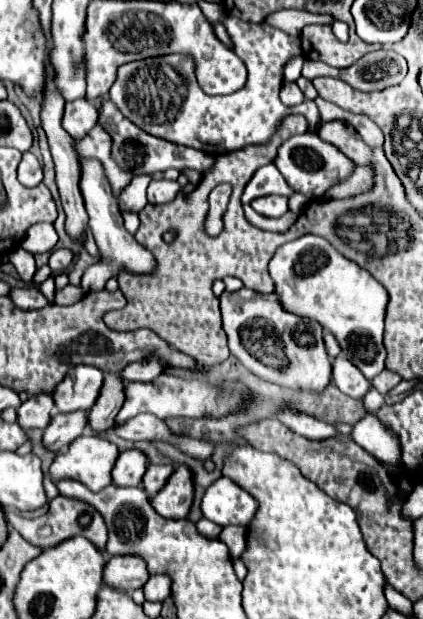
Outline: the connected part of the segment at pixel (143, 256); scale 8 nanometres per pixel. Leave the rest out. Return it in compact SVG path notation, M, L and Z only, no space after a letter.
M80 159L80 163L84 165L80 189L84 193L86 211L90 215L88 227L92 229L92 235L94 235L96 245L100 249L100 261L94 263L92 267L88 267L86 273L84 273L84 277L82 277L80 287L84 289L84 293L104 289L106 281L110 277L118 277L120 271L134 273L134 275L150 275L150 273L154 273L154 269L156 269L154 255L146 247L142 247L134 239L134 235L130 235L124 229L124 221L122 221L122 215L120 215L118 203L112 197L112 189L108 189L108 179L104 177L104 169L100 169L100 165L96 165L96 161L84 161L84 159Z

